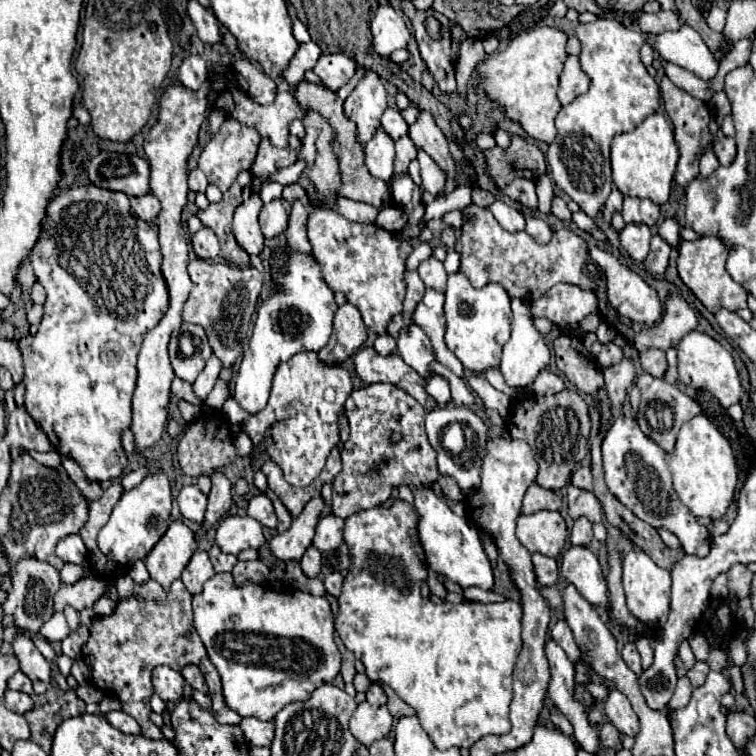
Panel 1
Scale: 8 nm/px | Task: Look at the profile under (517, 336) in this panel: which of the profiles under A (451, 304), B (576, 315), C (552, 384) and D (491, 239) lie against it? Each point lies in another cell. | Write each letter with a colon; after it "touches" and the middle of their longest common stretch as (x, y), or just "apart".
A: touches (510, 332)
B: touches (530, 310)
C: touches (536, 377)
D: touches (520, 298)

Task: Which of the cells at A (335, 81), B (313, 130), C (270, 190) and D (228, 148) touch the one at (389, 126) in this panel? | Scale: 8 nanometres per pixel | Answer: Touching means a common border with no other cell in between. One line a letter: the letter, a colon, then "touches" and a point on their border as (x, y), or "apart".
A: apart
B: apart
C: apart
D: apart

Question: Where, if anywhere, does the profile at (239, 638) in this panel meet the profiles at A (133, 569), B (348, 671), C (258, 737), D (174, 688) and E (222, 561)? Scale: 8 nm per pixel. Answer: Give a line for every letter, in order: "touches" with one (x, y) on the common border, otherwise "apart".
A: apart
B: touches (338, 651)
C: touches (258, 719)
D: apart
E: touches (223, 571)

